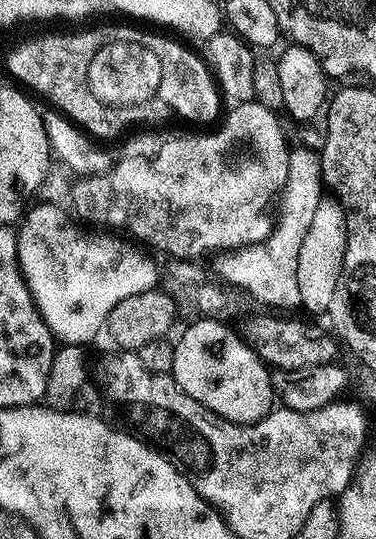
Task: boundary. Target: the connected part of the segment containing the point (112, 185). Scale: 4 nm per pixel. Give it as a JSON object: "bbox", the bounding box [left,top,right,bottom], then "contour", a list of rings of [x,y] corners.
{"bbox":[70,102,289,262],"contour":[[[254,102],[250,104],[235,104],[232,112],[222,117],[223,128],[216,127],[212,136],[139,136],[123,152],[123,157],[116,159],[111,168],[104,172],[102,176],[84,176],[76,179],[75,185],[71,188],[71,208],[70,211],[80,216],[78,219],[84,225],[94,226],[99,230],[115,230],[120,228],[123,232],[128,232],[140,245],[148,249],[156,248],[159,252],[164,252],[167,258],[176,260],[186,260],[192,262],[202,261],[202,256],[210,257],[212,254],[230,254],[238,249],[247,248],[251,244],[259,244],[267,237],[273,227],[272,211],[277,197],[283,191],[285,178],[289,174],[288,151],[289,143],[283,137],[283,128],[279,125],[279,120],[274,111]]]}

